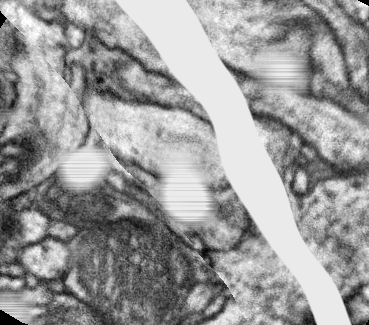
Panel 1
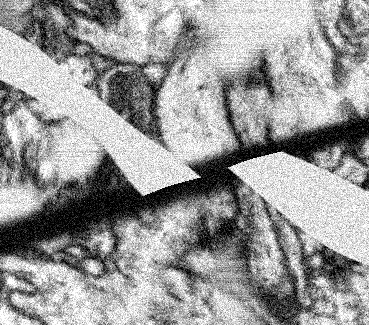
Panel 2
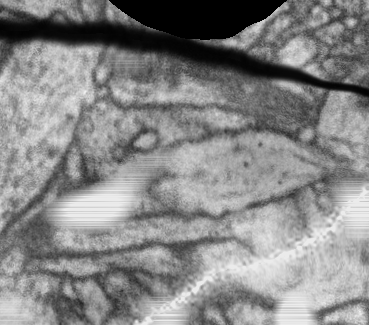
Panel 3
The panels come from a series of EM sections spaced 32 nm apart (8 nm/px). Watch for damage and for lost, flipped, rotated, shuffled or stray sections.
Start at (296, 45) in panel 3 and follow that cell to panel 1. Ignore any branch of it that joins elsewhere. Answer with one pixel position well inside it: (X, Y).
(47, 259)

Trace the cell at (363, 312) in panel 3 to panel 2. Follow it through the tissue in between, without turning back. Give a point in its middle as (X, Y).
(330, 8)

